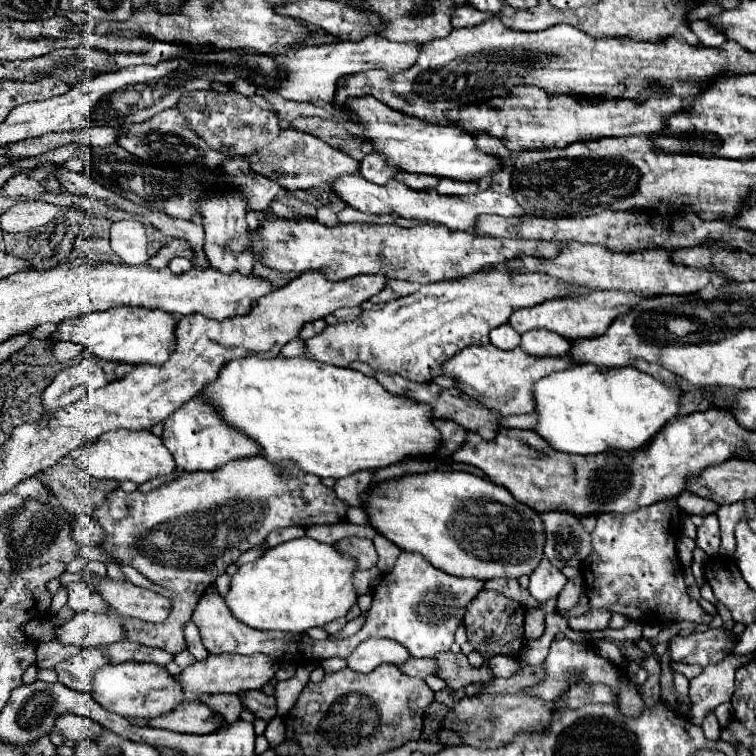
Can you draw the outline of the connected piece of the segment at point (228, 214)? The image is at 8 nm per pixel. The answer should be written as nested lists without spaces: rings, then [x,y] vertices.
[[[231,190],[231,192],[225,192],[225,194],[215,194],[215,196],[201,200],[201,210],[203,210],[201,216],[203,216],[203,228],[205,228],[205,256],[207,256],[209,264],[213,268],[219,268],[221,272],[239,270],[243,274],[249,274],[251,268],[253,268],[253,252],[251,250],[243,250],[243,252],[225,250],[227,242],[249,232],[247,222],[245,222],[247,204],[245,204],[243,196],[237,190]]]

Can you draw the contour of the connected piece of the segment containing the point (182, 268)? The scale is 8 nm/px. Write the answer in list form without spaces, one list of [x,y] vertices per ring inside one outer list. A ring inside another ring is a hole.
[[[173,258],[173,260],[169,262],[169,268],[171,268],[171,272],[175,272],[175,274],[183,274],[183,272],[187,272],[187,270],[193,268],[193,262],[187,260],[187,258]]]

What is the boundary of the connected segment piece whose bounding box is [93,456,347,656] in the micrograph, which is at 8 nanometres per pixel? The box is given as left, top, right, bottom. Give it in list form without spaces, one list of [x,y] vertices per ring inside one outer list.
[[[263,456],[233,460],[213,472],[191,472],[191,474],[181,472],[177,480],[161,484],[157,490],[151,490],[149,494],[123,492],[121,488],[117,488],[109,492],[105,502],[95,506],[93,510],[93,516],[97,518],[99,526],[105,532],[105,542],[101,544],[101,550],[117,562],[131,564],[147,580],[169,590],[171,592],[171,612],[163,624],[145,624],[143,620],[139,622],[131,616],[117,614],[115,608],[109,608],[107,616],[115,616],[121,620],[123,630],[125,630],[125,640],[139,642],[143,646],[153,646],[153,648],[165,650],[175,656],[187,648],[183,640],[183,624],[191,620],[191,612],[195,610],[205,588],[213,584],[219,574],[225,572],[229,562],[231,564],[237,562],[237,558],[245,550],[263,544],[265,538],[275,528],[289,528],[291,518],[293,518],[293,526],[307,528],[313,524],[343,522],[345,512],[347,512],[347,504],[337,500],[335,492],[323,486],[317,476],[307,476],[305,472],[299,472],[299,470],[289,470],[287,476],[279,476],[275,474],[275,468],[271,468],[271,464],[263,460]]]

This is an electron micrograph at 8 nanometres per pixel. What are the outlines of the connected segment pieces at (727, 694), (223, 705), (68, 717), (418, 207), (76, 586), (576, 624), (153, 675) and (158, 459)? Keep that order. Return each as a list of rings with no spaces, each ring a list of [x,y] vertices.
[[[747,654],[743,658],[727,656],[719,664],[707,666],[703,670],[703,674],[699,674],[697,678],[689,680],[689,698],[693,702],[689,718],[693,724],[699,726],[709,710],[717,708],[721,702],[731,700],[735,670],[741,664],[749,662],[751,658],[753,658],[753,654]]]
[[[215,694],[215,696],[205,696],[203,704],[207,704],[211,710],[223,716],[227,724],[233,724],[239,720],[239,714],[243,710],[241,700],[237,694]]]
[[[63,714],[55,720],[53,732],[59,732],[73,742],[81,742],[85,738],[99,740],[101,734],[105,732],[105,728],[97,722],[93,722],[91,718],[83,718],[83,716],[75,716],[75,714]]]
[[[345,174],[335,180],[331,186],[335,194],[339,194],[341,200],[345,200],[349,206],[365,212],[365,214],[397,214],[403,218],[413,218],[419,222],[433,222],[443,224],[449,230],[475,230],[477,218],[483,214],[501,214],[501,216],[523,216],[527,214],[513,196],[501,196],[495,190],[477,192],[471,196],[447,196],[439,192],[427,192],[427,190],[413,190],[407,188],[401,182],[395,182],[393,178],[387,184],[373,184],[365,180],[359,174]]]
[[[81,580],[81,582],[71,582],[67,584],[67,606],[73,612],[103,612],[103,608],[107,608],[105,600],[95,592],[95,588]]]
[[[593,610],[583,616],[569,618],[569,628],[579,630],[579,632],[595,632],[595,630],[605,630],[609,624],[611,612],[607,610]]]
[[[107,664],[95,674],[95,702],[99,702],[105,710],[121,714],[125,718],[155,718],[159,714],[171,712],[181,700],[181,688],[175,678],[163,668],[155,664]]]
[[[119,428],[115,432],[105,432],[99,440],[83,444],[75,452],[77,466],[87,470],[93,478],[107,478],[107,480],[133,480],[135,484],[143,484],[155,476],[163,476],[175,470],[175,460],[171,452],[163,446],[161,438],[151,434],[149,430],[127,430]]]

